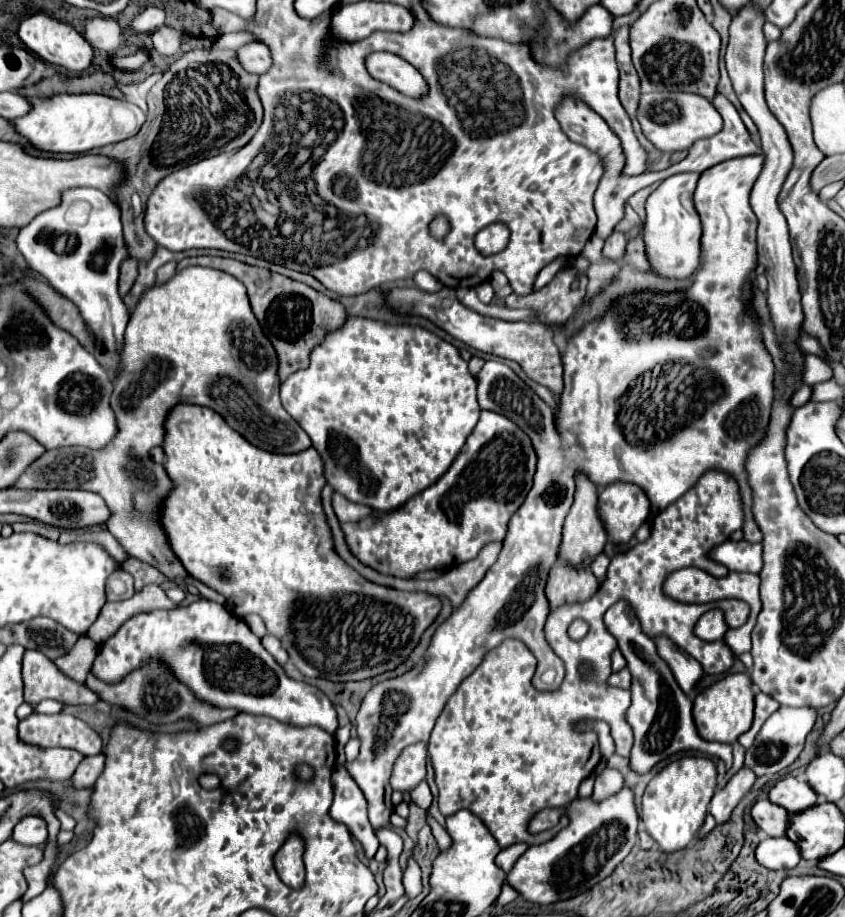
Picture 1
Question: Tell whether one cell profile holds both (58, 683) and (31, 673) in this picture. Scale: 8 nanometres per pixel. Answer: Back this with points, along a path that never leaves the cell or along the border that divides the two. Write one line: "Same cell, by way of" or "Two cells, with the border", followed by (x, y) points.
Same cell, by way of (45, 674)

